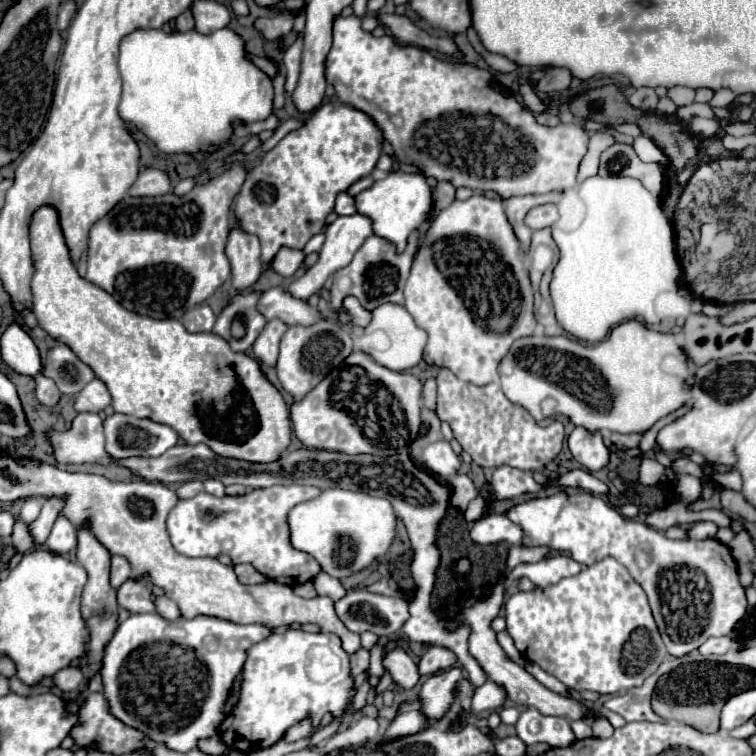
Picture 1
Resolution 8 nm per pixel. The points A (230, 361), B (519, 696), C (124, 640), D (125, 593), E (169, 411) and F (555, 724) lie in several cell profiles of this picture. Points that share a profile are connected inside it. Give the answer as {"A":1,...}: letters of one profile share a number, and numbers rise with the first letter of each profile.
{"A":1,"B":2,"C":3,"D":4,"E":1,"F":5}

